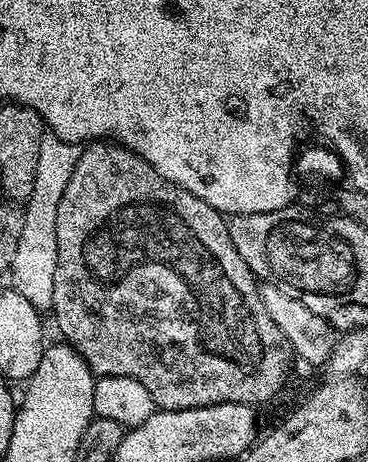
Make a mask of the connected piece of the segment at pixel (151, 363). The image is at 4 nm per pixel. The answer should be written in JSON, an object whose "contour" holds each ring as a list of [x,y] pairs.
{"contour":[[[109,139],[87,144],[82,149],[76,167],[72,167],[72,179],[60,195],[60,208],[56,210],[56,275],[52,283],[54,321],[62,332],[61,340],[77,351],[86,361],[91,372],[98,377],[108,375],[131,376],[148,391],[159,410],[195,409],[220,403],[236,403],[261,407],[282,389],[286,376],[292,373],[292,350],[284,331],[272,323],[272,315],[262,302],[259,282],[250,268],[240,259],[230,238],[227,218],[215,211],[204,199],[196,199],[192,191],[184,191],[176,183],[161,177],[148,162],[131,149],[126,149]]]}

